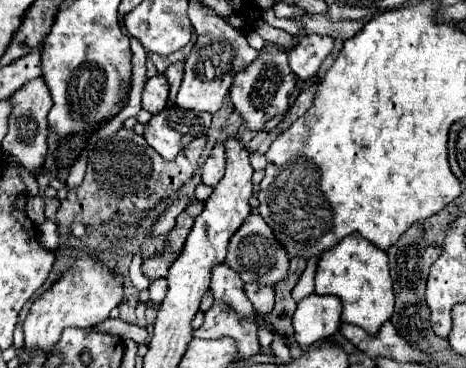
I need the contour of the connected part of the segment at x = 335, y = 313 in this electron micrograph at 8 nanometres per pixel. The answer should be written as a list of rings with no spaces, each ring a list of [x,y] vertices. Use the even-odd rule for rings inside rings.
[[[311,294],[303,298],[293,314],[293,332],[299,346],[311,346],[335,334],[341,324],[341,304],[337,298]]]

